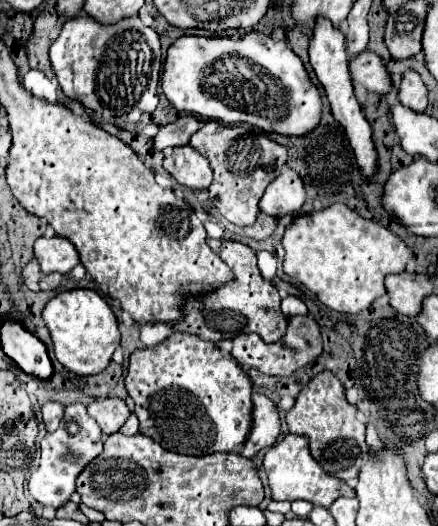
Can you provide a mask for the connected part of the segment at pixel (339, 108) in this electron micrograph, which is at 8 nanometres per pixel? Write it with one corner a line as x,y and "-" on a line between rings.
318,19
316,27
312,31
312,39
310,39
310,63
312,69
318,77
318,81
324,85
332,113
336,117
336,121
346,129
348,141
356,153
358,165
362,169
364,175
372,175
378,169
376,163
376,151
372,145
372,129
368,125
368,121
362,115
362,109
354,97
354,87
350,81
350,73
348,73
348,57
344,51
344,35
340,33
340,29
336,29
328,19

